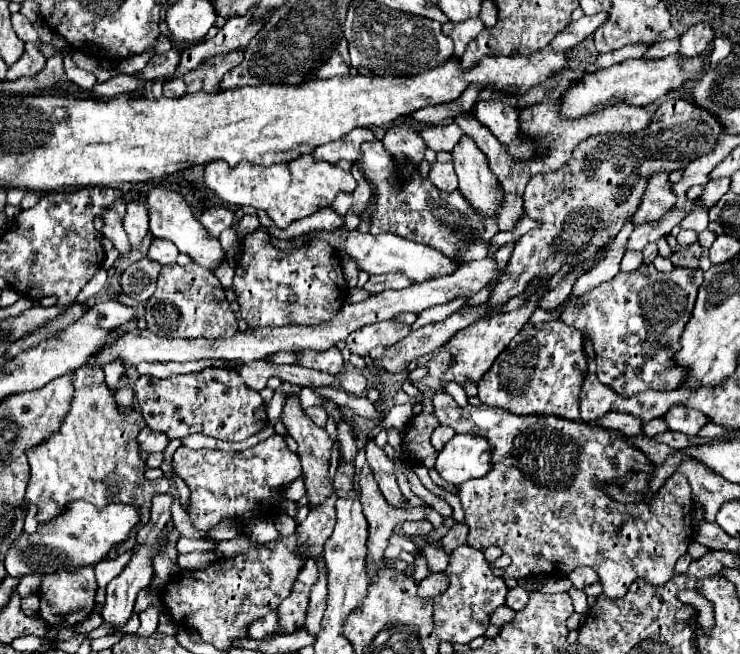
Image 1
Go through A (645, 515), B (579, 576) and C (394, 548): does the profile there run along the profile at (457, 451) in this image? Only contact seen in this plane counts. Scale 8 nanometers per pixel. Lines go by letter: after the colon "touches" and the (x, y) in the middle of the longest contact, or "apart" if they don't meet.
A: touches (489, 455)
B: apart
C: apart

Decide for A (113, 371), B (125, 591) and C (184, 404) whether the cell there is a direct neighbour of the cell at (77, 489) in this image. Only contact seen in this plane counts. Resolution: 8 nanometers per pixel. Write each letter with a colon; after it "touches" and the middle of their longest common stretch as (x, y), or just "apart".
A: touches (106, 383)
B: touches (149, 518)
C: touches (143, 417)

